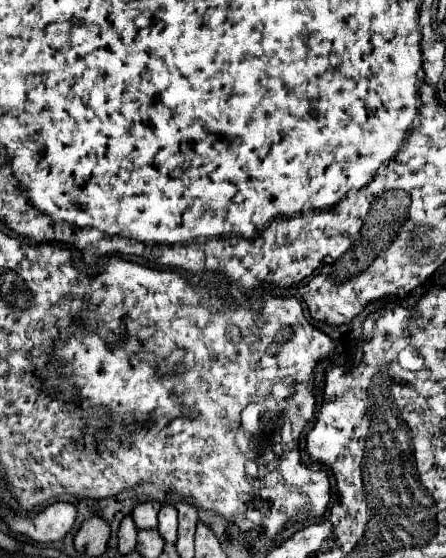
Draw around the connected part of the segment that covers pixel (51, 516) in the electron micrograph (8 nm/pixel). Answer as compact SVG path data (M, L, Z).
M56 502L34 518L18 518L16 532L32 538L34 542L60 542L70 532L76 520L74 504Z

